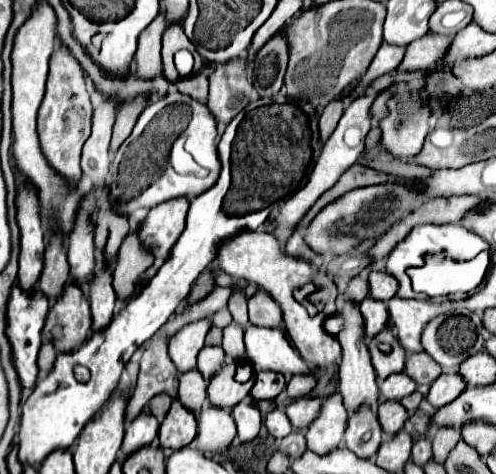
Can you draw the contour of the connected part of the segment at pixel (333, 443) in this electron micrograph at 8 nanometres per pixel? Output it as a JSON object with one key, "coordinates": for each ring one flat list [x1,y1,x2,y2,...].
{"coordinates":[[339,393,331,395,323,401,323,409,319,417,311,423,307,431,307,449,317,455,327,455,339,447,343,441,343,433,347,429,347,409,343,407,343,401]]}

